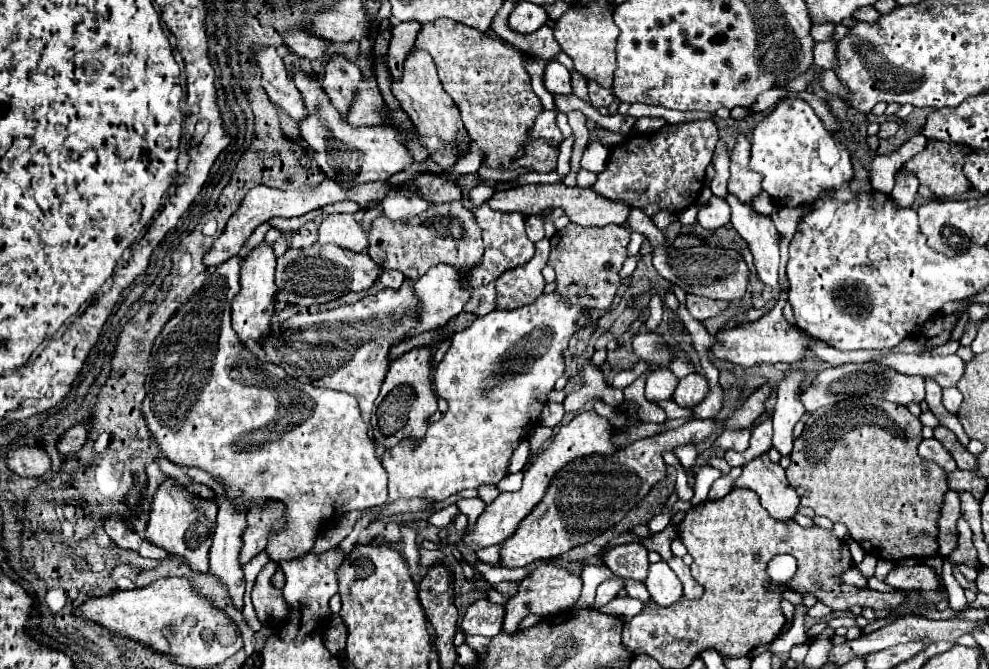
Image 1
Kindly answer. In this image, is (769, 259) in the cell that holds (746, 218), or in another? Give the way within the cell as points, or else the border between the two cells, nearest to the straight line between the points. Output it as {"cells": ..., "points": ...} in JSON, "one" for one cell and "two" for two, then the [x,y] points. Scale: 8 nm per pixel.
{"cells":"one","points":[[759,233]]}

